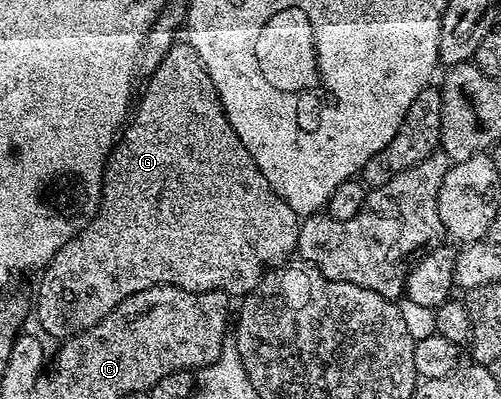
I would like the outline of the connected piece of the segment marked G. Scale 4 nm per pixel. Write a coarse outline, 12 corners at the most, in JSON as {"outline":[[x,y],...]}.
{"outline":[[175,42],[41,272],[65,341],[149,287],[245,297],[300,216]]}

